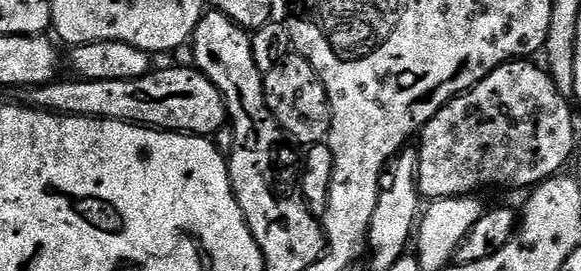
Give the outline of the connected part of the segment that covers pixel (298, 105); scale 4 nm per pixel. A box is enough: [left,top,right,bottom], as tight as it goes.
[262,53,330,148]

